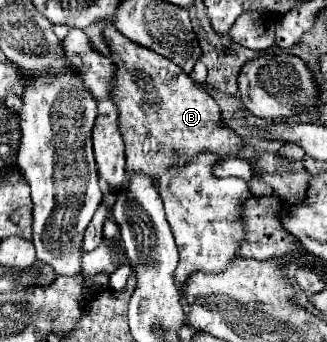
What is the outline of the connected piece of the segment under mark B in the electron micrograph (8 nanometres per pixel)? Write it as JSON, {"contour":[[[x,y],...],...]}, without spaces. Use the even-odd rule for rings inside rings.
{"contour":[[[112,25],[106,27],[104,35],[112,47],[110,57],[118,65],[116,87],[112,91],[112,99],[116,101],[118,111],[120,111],[120,129],[122,129],[124,145],[126,145],[126,181],[122,183],[122,189],[130,187],[130,177],[134,173],[142,173],[142,175],[150,177],[152,183],[158,187],[158,177],[164,171],[182,169],[186,159],[190,159],[194,155],[214,153],[220,157],[220,161],[224,161],[228,157],[236,157],[242,151],[244,141],[222,121],[222,111],[204,85],[196,83],[190,75],[186,75],[170,59],[166,59],[142,45],[132,43],[122,33],[118,33]]]}

